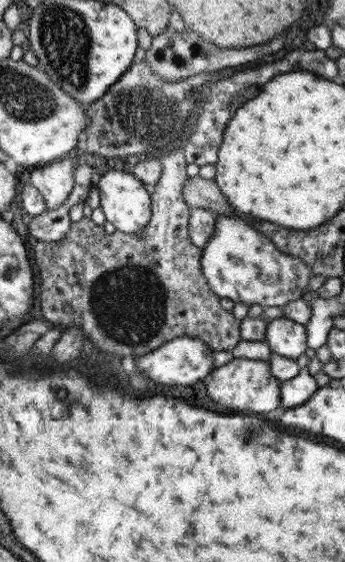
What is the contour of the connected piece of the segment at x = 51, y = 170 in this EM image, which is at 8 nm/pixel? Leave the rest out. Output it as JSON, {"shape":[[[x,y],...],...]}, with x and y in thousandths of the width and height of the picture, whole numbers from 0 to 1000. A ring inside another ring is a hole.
{"shape":[[[200,278],[90,302],[84,327],[119,343],[133,372],[165,374],[194,361],[214,329],[214,294]]]}

